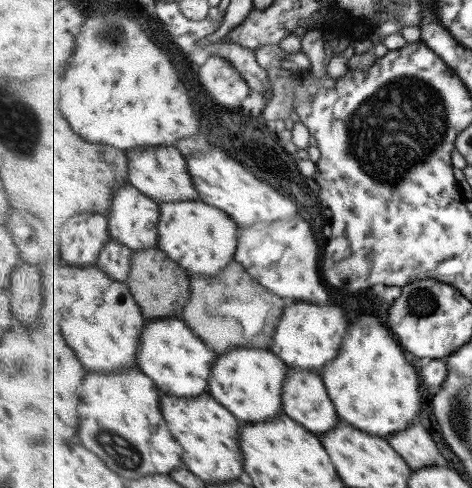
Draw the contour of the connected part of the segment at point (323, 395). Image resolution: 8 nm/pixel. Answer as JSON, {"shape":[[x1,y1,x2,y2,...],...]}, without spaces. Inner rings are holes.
{"shape":[[290,365,287,366,287,380,283,386,283,408,292,420,298,421,319,438,333,431,340,424,340,416,337,416,335,403,329,396,322,376]]}

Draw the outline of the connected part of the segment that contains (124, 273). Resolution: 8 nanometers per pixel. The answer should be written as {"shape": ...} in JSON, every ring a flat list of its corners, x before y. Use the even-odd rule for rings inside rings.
{"shape":[[112,240,105,244,105,248,99,254,97,266,103,269,115,282,125,282,129,280,131,270,131,258,134,251,125,244]]}

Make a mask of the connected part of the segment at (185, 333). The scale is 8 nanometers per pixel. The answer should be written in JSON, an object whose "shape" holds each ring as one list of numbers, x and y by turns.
{"shape":[[149,318,139,344,137,364,153,378,162,394,197,398,210,392,211,368,217,356,217,350,197,336,183,318]]}

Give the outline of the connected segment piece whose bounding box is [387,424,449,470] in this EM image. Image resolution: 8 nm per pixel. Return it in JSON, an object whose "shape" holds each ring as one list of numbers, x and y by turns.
{"shape":[[415,424,407,432,397,432,387,438,391,440,391,446,395,448,395,451,407,460,412,470,435,466,435,464,437,466,449,464,443,456,439,456,437,442,421,424]]}

